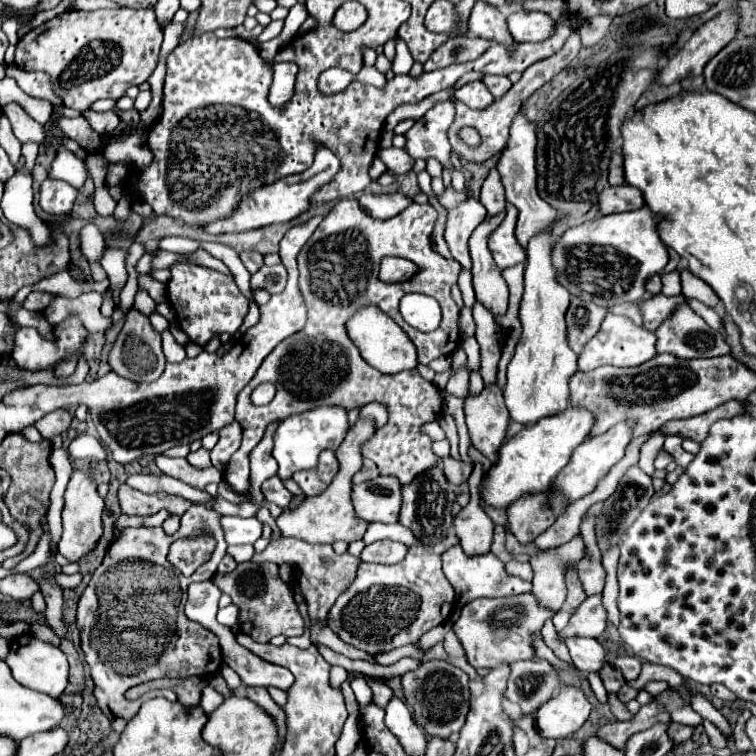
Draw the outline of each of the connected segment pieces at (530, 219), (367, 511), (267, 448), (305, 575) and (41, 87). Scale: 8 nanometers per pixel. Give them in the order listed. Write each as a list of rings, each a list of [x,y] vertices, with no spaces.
[[[519,111],[517,119],[513,121],[513,129],[511,129],[511,137],[509,137],[509,145],[507,149],[501,153],[501,159],[497,163],[497,171],[501,175],[501,183],[505,187],[505,197],[509,203],[513,203],[519,211],[519,219],[517,219],[517,227],[515,227],[515,237],[519,241],[519,245],[525,249],[525,245],[529,243],[531,237],[545,233],[549,229],[549,225],[553,225],[557,211],[545,203],[539,195],[537,195],[537,171],[535,171],[535,125],[531,121],[527,121],[523,117],[523,113]]]
[[[379,475],[361,485],[353,485],[351,501],[361,519],[397,523],[401,509],[401,483],[393,475]]]
[[[271,423],[261,439],[261,443],[253,449],[251,453],[251,477],[253,477],[253,491],[249,495],[253,497],[255,503],[263,503],[261,495],[261,483],[273,475],[277,475],[277,461],[271,455],[273,449],[273,435],[279,423]]]
[[[281,537],[279,541],[271,541],[267,545],[267,549],[263,553],[255,553],[251,561],[255,561],[255,563],[273,561],[277,565],[281,565],[281,563],[295,565],[295,577],[297,577],[299,587],[303,589],[303,595],[305,595],[305,601],[309,607],[309,615],[315,619],[323,619],[323,621],[325,621],[325,615],[329,613],[329,609],[333,607],[337,593],[341,593],[341,589],[345,589],[345,585],[349,585],[349,581],[353,581],[357,565],[361,563],[357,557],[353,557],[349,553],[337,555],[333,551],[333,547],[327,543],[311,545],[311,543],[287,539],[287,537]]]
[[[9,65],[7,67],[7,75],[15,77],[17,85],[31,97],[39,97],[39,99],[47,99],[53,103],[53,117],[57,117],[57,107],[63,105],[61,99],[51,91],[49,87],[49,77],[45,73],[29,73],[29,71],[23,71],[19,69],[17,65]]]

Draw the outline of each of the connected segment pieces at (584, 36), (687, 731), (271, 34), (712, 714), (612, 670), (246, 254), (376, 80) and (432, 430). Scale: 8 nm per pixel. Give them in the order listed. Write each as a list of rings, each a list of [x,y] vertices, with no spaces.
[[[593,17],[593,21],[585,21],[579,25],[579,35],[581,35],[581,43],[583,45],[593,45],[597,41],[601,41],[601,37],[605,35],[605,29],[609,27],[611,17]]]
[[[671,721],[669,727],[667,727],[667,731],[669,731],[669,739],[673,739],[675,745],[677,745],[677,743],[683,743],[683,741],[687,741],[691,737],[693,727],[685,727],[685,725],[679,725],[679,723]]]
[[[271,21],[270,24],[267,25],[262,33],[257,37],[257,41],[259,43],[264,43],[275,38],[282,31],[283,25],[284,21]]]
[[[691,695],[691,707],[693,707],[693,711],[697,711],[703,719],[709,719],[713,725],[717,725],[719,727],[719,731],[727,737],[727,739],[731,739],[731,725],[729,725],[729,721],[703,697],[703,695]]]
[[[611,663],[603,665],[603,669],[599,671],[599,677],[601,677],[601,681],[603,681],[603,685],[605,685],[605,689],[609,693],[617,693],[619,687],[625,683],[621,671],[615,665],[611,665]]]
[[[243,251],[239,257],[251,275],[263,267],[263,255],[259,251]]]
[[[363,67],[353,79],[357,79],[357,81],[361,81],[361,83],[365,83],[365,85],[373,85],[373,87],[379,87],[379,89],[383,89],[385,85],[387,85],[387,79],[385,79],[385,75],[383,73],[379,73],[375,67]]]
[[[437,421],[425,423],[425,425],[421,427],[421,431],[423,431],[425,435],[429,435],[433,441],[437,441],[437,439],[443,439],[443,437],[445,437],[445,433],[443,433],[443,429],[439,427],[439,423],[437,423]]]

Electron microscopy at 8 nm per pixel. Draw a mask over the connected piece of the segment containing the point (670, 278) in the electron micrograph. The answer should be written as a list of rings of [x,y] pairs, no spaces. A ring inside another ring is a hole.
[[[671,271],[671,273],[665,273],[663,277],[663,295],[667,297],[673,297],[673,295],[679,295],[681,293],[681,283],[679,283],[679,271]]]

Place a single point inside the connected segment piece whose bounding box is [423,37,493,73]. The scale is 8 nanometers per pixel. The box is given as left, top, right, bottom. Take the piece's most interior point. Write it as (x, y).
(459, 49)

